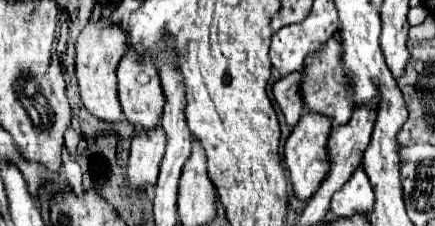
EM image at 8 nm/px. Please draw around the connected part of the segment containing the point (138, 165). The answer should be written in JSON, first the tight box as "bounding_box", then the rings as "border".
{"bounding_box":[128,125,166,191],"border":[[[162,125],[154,129],[134,131],[128,163],[128,183],[134,185],[136,191],[156,183],[164,151],[166,151],[166,133]]]}

